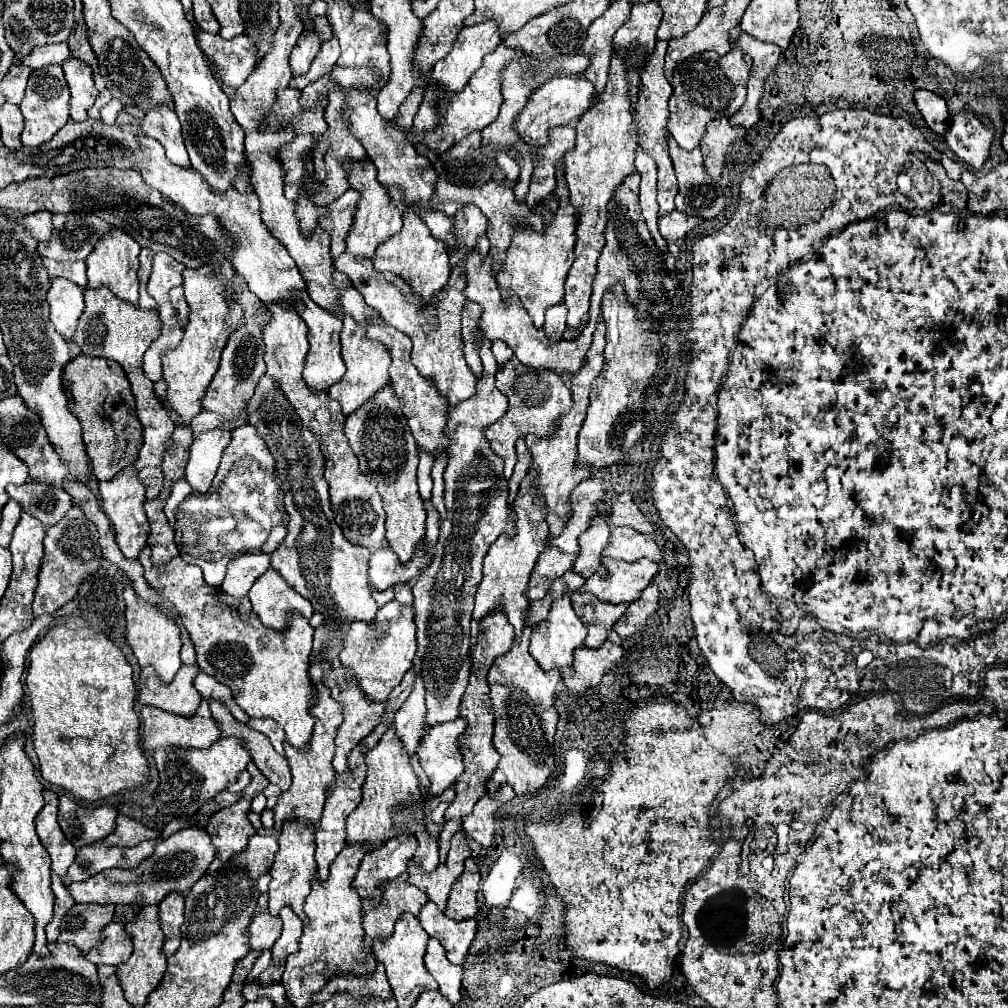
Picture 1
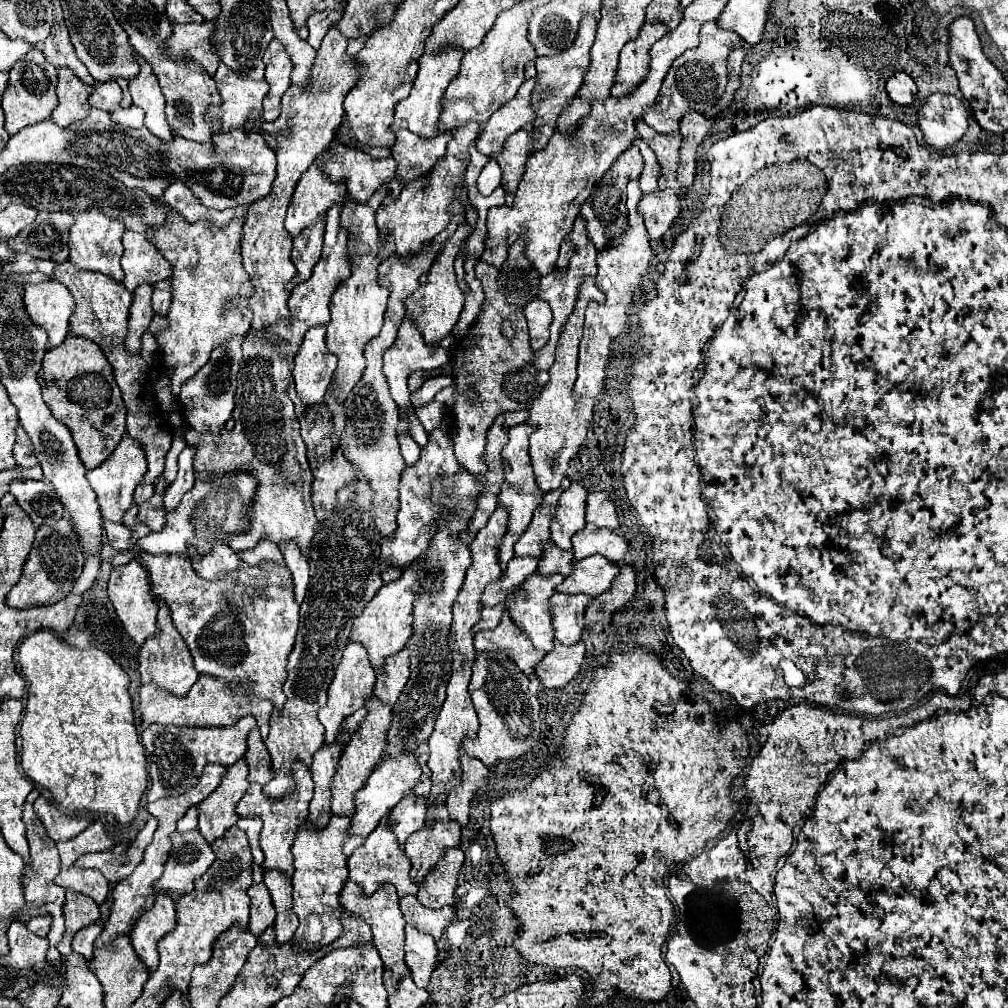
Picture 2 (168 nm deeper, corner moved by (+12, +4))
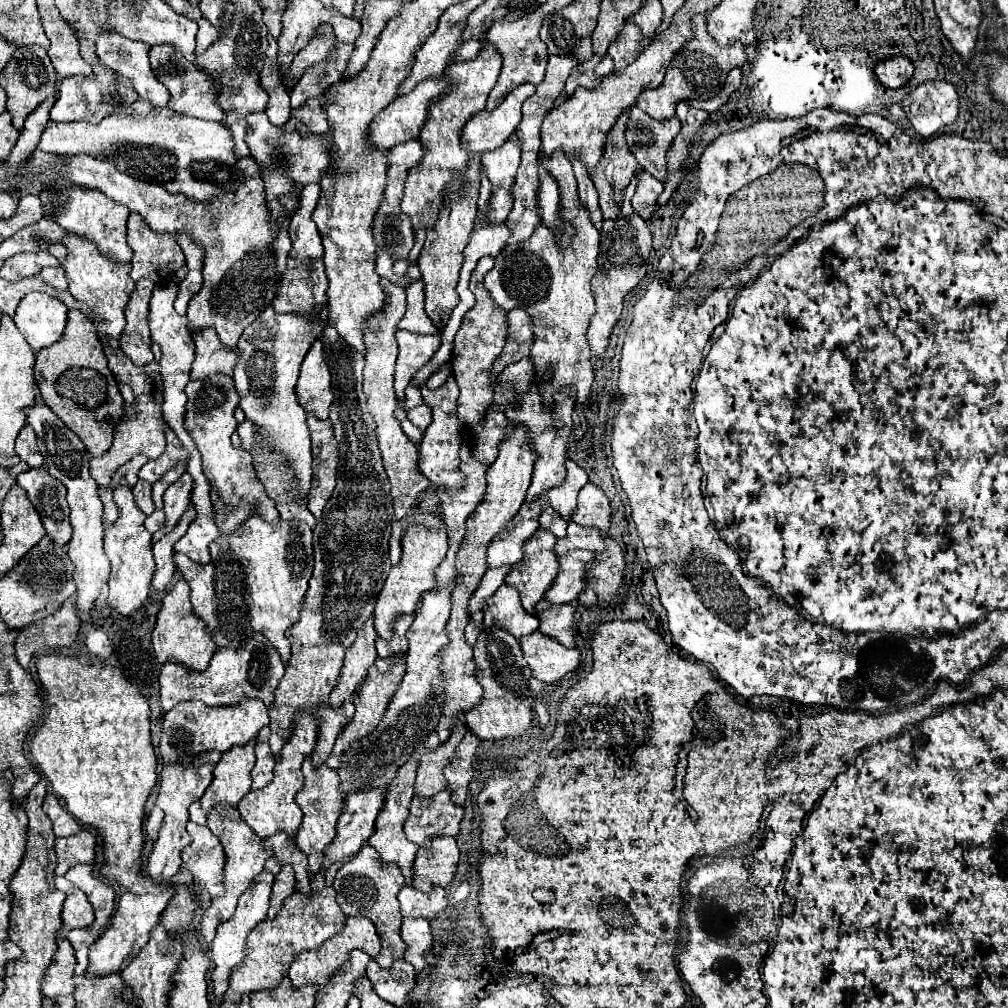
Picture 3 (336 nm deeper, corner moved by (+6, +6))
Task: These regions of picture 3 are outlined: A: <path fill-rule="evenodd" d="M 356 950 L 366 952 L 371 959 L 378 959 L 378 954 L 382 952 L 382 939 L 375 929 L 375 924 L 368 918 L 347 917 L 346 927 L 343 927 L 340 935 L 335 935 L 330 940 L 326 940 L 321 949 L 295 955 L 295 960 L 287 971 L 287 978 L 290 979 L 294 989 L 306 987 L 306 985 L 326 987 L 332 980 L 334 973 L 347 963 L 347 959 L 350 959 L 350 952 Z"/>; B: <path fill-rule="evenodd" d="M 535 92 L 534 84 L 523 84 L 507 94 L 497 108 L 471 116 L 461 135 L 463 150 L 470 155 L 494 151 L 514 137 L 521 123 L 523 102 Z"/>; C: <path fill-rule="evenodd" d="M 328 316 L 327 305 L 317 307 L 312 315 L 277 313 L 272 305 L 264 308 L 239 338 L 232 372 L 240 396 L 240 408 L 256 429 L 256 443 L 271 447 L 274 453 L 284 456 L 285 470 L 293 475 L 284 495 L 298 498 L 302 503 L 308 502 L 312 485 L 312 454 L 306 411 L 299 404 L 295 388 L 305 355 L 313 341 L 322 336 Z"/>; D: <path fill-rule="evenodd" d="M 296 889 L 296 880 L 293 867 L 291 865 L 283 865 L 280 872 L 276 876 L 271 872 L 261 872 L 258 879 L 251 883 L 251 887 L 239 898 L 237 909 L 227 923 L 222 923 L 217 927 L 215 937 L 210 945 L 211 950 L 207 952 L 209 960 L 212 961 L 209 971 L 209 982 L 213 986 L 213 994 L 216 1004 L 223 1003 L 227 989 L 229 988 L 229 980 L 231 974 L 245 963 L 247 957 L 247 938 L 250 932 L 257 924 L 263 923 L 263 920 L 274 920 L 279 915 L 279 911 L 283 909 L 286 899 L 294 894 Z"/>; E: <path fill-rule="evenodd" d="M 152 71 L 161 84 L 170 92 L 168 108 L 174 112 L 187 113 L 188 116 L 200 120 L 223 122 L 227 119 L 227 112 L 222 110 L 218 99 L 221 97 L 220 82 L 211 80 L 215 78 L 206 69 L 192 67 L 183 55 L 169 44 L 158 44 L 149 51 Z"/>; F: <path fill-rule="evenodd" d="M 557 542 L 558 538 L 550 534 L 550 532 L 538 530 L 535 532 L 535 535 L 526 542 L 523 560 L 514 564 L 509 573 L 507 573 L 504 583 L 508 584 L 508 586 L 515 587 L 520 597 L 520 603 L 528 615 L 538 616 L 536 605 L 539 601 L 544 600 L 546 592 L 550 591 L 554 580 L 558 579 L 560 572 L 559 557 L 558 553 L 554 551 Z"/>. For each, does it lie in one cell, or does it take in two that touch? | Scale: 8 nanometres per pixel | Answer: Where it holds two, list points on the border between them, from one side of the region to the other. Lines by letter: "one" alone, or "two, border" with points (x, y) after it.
A: one
B: one
C: one
D: two, border (274, 876), (269, 894), (266, 918)
E: one
F: one

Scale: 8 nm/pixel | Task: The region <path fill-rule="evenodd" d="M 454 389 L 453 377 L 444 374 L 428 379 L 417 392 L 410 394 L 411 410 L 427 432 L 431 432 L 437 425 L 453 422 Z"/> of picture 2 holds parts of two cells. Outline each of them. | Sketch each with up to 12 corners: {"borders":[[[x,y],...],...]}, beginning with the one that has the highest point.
{"borders":[[[444,374],[428,379],[410,394],[411,410],[424,406],[454,380]],[[455,385],[412,410],[427,432],[453,422]]]}

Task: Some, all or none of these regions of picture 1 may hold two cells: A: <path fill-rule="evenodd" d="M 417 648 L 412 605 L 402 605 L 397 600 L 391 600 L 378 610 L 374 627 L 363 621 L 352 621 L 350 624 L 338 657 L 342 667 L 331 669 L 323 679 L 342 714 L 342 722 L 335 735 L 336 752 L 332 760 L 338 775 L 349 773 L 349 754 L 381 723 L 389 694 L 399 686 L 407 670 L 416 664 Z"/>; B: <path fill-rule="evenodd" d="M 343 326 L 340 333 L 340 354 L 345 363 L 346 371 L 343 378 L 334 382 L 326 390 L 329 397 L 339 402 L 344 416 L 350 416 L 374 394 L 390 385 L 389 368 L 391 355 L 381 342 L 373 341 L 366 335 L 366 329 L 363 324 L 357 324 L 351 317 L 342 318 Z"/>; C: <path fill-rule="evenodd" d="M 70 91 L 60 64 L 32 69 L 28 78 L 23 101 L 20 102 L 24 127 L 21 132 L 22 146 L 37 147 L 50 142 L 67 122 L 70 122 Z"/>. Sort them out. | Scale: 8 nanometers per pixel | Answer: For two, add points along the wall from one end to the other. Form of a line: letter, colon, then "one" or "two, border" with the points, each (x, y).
A: two, border (342, 667), (349, 671), (357, 687), (370, 701), (385, 702)
B: one
C: one

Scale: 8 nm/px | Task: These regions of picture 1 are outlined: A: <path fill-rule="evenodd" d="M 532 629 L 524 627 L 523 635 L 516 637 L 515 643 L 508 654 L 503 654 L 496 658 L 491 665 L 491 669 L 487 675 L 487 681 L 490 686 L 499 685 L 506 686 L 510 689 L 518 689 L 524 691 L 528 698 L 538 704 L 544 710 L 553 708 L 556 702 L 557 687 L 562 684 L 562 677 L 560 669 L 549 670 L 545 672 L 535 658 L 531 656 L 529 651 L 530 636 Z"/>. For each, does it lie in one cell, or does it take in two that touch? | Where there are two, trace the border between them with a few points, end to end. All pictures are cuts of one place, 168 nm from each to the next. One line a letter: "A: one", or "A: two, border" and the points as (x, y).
A: one

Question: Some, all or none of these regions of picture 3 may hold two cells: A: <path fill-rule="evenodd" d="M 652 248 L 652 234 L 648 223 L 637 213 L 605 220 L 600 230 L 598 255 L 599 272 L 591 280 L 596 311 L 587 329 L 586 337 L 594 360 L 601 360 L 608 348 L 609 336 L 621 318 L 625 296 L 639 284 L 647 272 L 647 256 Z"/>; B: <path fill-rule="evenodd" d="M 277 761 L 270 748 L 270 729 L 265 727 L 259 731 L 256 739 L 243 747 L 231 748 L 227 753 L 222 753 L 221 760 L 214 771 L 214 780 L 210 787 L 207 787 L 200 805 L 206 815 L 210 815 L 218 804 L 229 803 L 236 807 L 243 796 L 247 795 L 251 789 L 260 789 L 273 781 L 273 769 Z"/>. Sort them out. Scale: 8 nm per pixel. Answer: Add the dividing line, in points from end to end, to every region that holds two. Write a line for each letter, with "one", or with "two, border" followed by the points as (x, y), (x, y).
A: one
B: two, border (254, 740), (255, 761), (250, 772), (252, 788)

